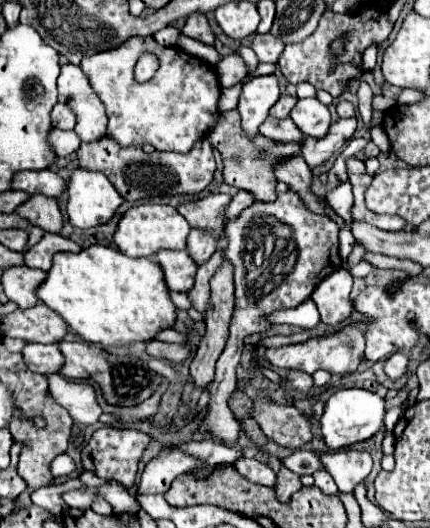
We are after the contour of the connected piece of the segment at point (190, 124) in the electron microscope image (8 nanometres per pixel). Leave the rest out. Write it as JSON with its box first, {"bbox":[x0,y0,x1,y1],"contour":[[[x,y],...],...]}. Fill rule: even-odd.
{"bbox":[80,37,220,153],"contour":[[[132,37],[118,49],[84,57],[80,67],[106,105],[108,135],[120,145],[142,147],[142,143],[150,143],[158,151],[188,153],[198,139],[210,133],[220,117],[220,83],[212,65],[186,55],[178,47],[158,45],[152,37]],[[142,53],[156,55],[160,63],[152,81],[146,83],[134,79],[134,65]]]}

